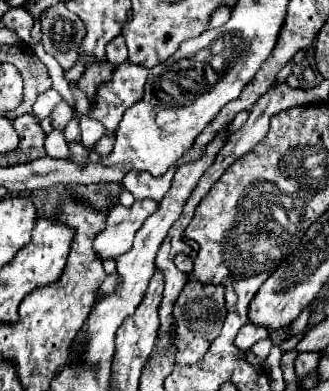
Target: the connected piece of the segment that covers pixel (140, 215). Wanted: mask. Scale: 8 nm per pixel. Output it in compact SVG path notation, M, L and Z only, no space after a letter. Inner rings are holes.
M151 199L135 201L133 207L115 205L107 213L107 227L95 237L95 253L101 261L117 259L125 251L131 249L133 237L143 221L155 213L157 203Z

